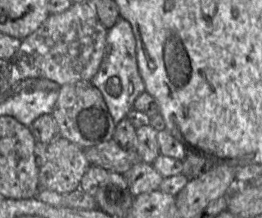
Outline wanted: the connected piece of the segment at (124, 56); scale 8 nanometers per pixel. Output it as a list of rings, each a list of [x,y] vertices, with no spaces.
[[[119,17],[115,25],[108,29],[102,62],[90,82],[101,92],[116,124],[126,117],[133,109],[135,99],[145,92],[145,85],[137,65],[136,39],[131,24],[126,19]]]

